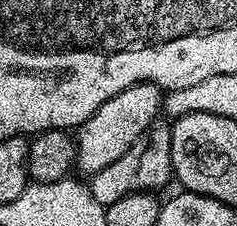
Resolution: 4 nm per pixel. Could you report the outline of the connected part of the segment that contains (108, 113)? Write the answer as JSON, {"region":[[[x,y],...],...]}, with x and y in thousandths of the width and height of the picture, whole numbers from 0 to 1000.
{"region":[[[574,367],[519,412],[468,429],[435,465],[418,465],[409,496],[388,509],[371,535],[342,549],[316,580],[316,628],[325,642],[321,752],[346,779],[388,783],[418,765],[418,748],[451,748],[451,730],[473,721],[511,721],[532,699],[553,659],[599,611],[595,597],[646,544],[662,491],[688,473],[684,389],[658,385],[646,367]]]}

